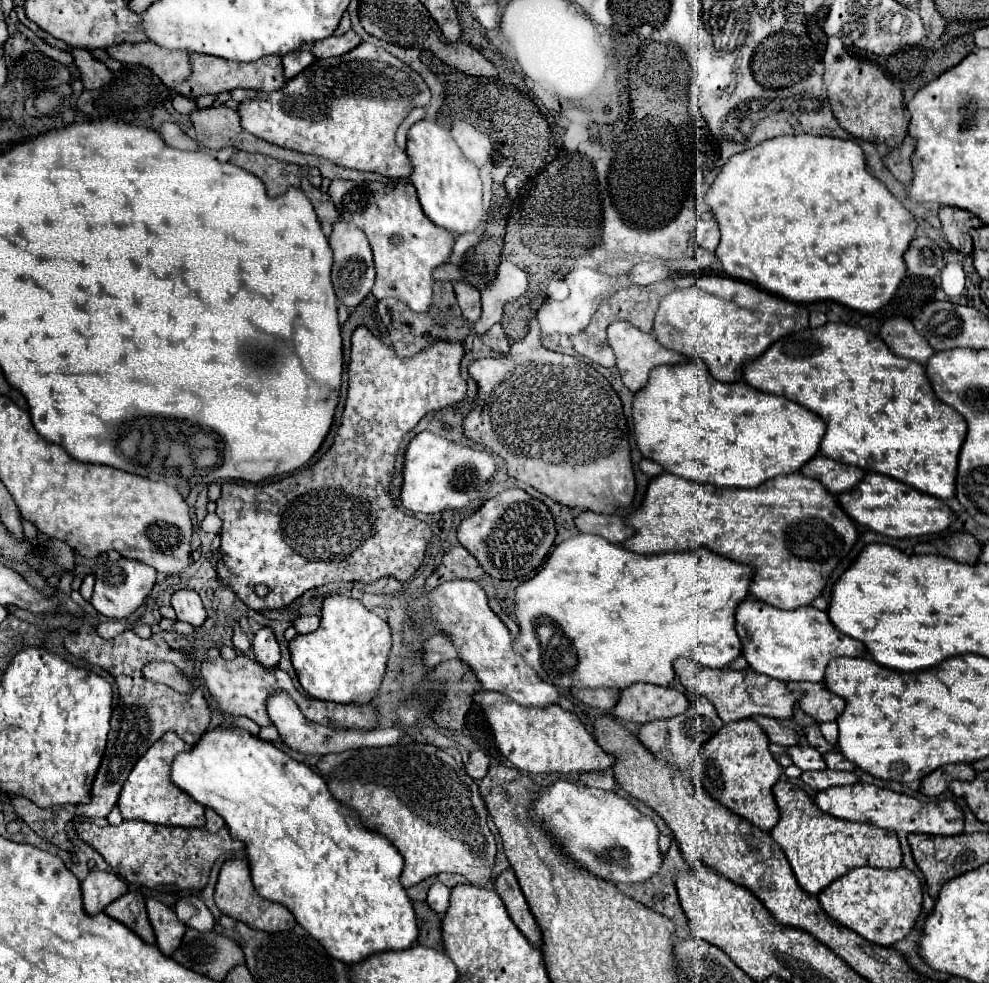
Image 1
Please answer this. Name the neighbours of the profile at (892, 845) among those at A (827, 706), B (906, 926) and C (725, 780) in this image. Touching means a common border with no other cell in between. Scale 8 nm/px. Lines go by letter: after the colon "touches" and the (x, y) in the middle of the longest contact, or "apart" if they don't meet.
A: apart
B: touches (852, 869)
C: touches (775, 803)

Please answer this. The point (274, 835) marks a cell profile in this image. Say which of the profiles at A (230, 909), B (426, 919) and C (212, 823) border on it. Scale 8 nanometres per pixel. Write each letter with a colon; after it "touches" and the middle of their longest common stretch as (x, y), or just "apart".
A: touches (265, 897)
B: touches (416, 921)
C: touches (218, 814)

